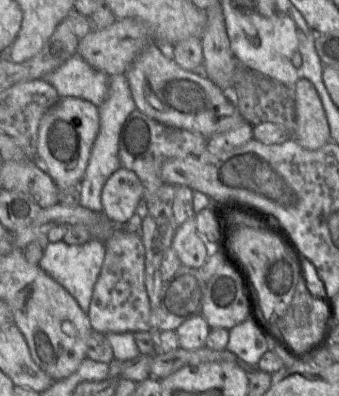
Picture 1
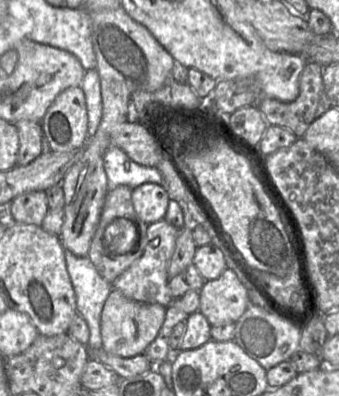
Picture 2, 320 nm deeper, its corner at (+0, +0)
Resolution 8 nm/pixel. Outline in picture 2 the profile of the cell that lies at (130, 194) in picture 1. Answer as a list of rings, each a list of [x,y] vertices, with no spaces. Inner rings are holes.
[[[144,183],[132,190],[131,200],[137,216],[152,224],[164,219],[170,199],[161,184]]]

